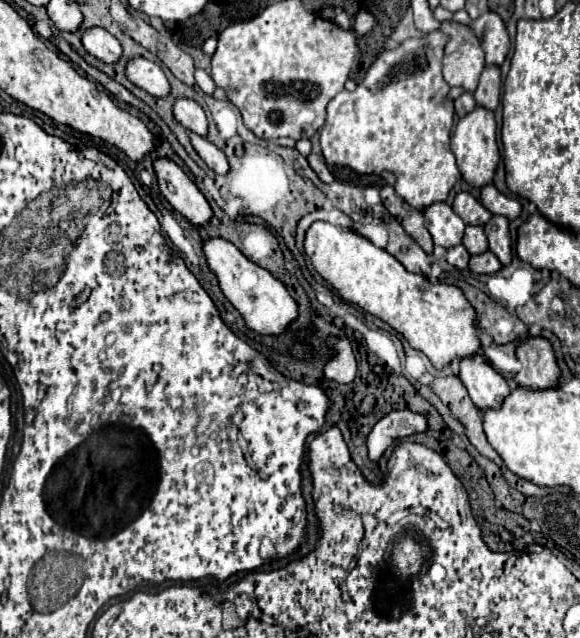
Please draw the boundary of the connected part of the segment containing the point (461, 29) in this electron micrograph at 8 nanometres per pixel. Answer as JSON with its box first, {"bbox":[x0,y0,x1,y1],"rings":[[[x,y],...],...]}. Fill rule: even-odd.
{"bbox":[439,20,485,92],"rings":[[[445,20],[441,22],[439,32],[447,32],[451,36],[445,44],[445,58],[442,61],[447,84],[473,92],[485,68],[485,54],[471,24]]]}

